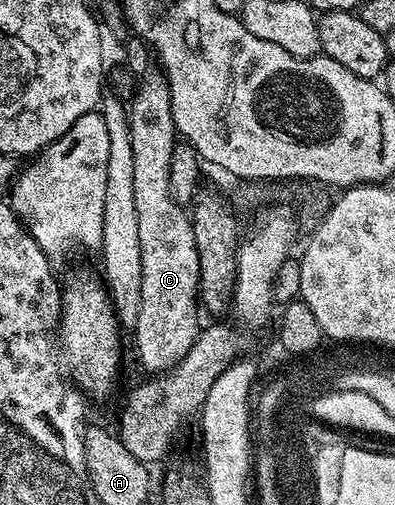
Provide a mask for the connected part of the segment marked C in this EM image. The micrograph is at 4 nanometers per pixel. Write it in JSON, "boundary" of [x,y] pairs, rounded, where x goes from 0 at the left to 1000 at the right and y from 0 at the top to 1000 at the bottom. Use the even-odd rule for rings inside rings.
{"boundary":[[[385,135],[349,156],[342,196],[327,202],[327,228],[339,323],[339,378],[349,422],[349,473],[357,487],[357,602],[347,624],[342,697],[375,743],[420,741],[435,733],[489,689],[504,671],[509,600],[504,596],[504,517],[499,475],[489,475],[489,444],[481,422],[433,384],[428,329],[448,287],[448,259],[438,246],[438,214],[428,190],[423,152]]]}

